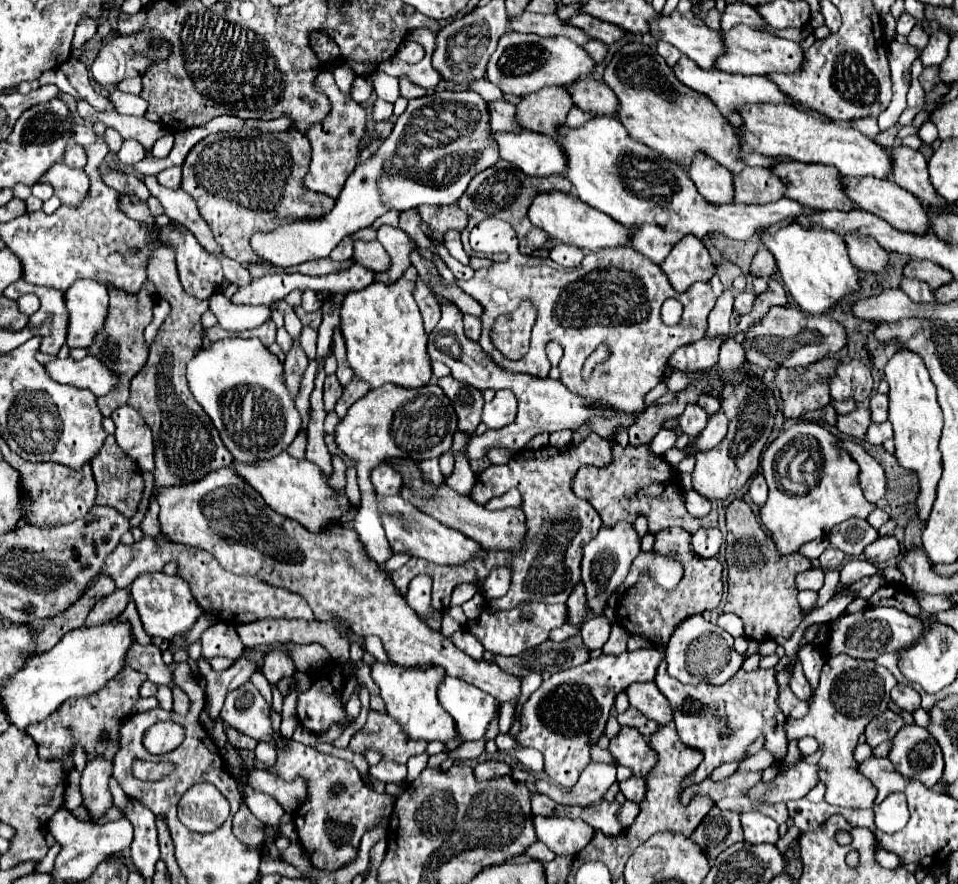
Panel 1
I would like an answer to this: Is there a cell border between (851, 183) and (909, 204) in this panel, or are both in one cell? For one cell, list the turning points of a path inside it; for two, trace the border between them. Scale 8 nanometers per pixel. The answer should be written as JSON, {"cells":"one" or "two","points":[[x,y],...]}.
{"cells":"one","points":[[882,199],[904,199]]}

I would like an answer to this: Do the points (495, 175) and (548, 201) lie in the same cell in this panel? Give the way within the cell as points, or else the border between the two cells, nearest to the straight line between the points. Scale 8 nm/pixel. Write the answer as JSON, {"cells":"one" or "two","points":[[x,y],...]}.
{"cells":"two","points":[[551,239],[541,228],[534,226],[530,222],[527,215],[530,204],[540,192],[552,190],[567,193],[573,192]]}

